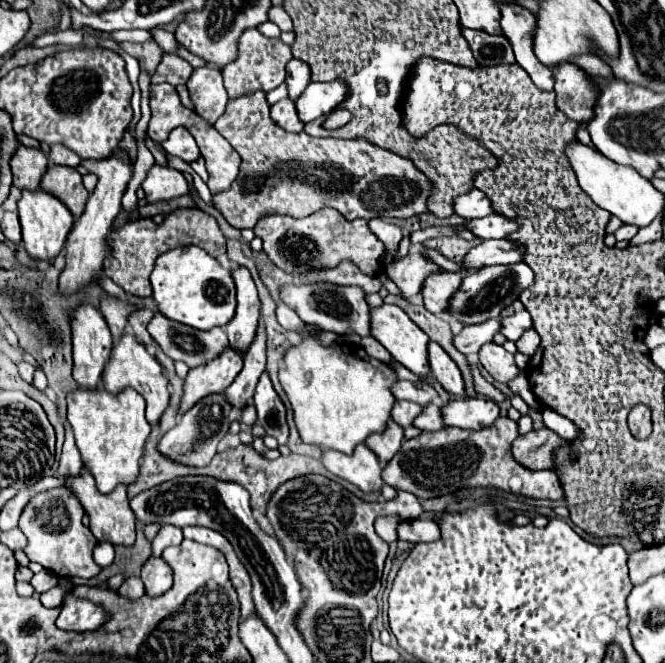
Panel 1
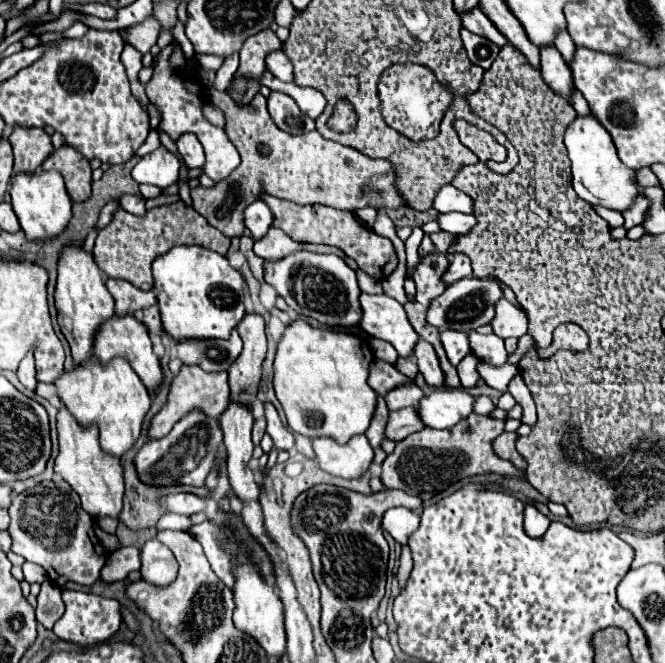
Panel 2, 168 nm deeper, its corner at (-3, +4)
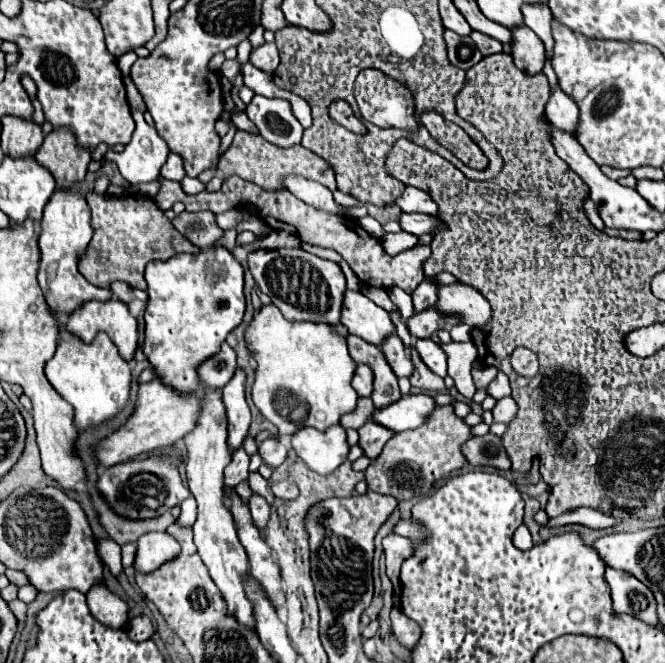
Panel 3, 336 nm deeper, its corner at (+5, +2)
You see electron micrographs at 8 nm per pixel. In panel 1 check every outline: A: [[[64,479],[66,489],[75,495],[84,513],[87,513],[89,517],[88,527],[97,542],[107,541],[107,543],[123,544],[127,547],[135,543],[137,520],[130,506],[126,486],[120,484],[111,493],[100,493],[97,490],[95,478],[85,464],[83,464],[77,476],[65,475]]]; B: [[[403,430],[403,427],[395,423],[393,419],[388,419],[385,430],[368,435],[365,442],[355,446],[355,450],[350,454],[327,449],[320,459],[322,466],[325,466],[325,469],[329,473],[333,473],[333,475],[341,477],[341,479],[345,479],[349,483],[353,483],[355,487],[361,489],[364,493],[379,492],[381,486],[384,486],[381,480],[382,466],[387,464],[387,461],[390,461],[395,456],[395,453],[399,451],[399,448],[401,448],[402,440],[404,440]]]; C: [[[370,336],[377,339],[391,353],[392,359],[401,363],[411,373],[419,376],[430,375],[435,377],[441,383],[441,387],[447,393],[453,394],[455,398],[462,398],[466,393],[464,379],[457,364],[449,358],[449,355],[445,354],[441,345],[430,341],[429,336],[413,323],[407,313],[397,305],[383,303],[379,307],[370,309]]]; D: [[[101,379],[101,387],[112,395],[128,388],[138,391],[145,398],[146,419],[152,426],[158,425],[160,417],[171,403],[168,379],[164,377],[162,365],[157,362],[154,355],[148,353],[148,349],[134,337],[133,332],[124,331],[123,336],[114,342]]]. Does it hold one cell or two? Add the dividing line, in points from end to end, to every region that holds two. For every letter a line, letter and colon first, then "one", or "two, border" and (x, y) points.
A: one
B: two, border (364, 443), (374, 454), (382, 465)
C: two, border (430, 341), (426, 349), (429, 374)
D: one

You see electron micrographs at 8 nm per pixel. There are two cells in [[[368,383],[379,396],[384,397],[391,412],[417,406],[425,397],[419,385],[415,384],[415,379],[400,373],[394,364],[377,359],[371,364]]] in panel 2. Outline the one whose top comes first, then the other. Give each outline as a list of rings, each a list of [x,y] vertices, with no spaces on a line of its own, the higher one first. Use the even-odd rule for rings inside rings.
[[[377,360],[372,362],[368,383],[379,396],[385,397],[388,392],[406,384],[415,384],[415,379],[403,375],[395,369],[394,364]]]
[[[406,384],[396,387],[384,397],[388,410],[398,411],[410,406],[417,406],[422,397],[425,397],[422,389],[417,384]]]

